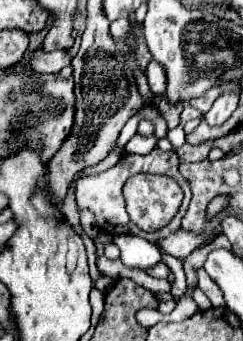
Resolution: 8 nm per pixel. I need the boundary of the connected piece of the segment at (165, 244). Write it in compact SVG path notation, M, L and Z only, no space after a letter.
M176 230L176 234L170 234L168 238L162 238L156 246L162 254L170 254L178 260L186 260L196 248L202 248L212 242L212 236L208 234L190 234L190 230Z

